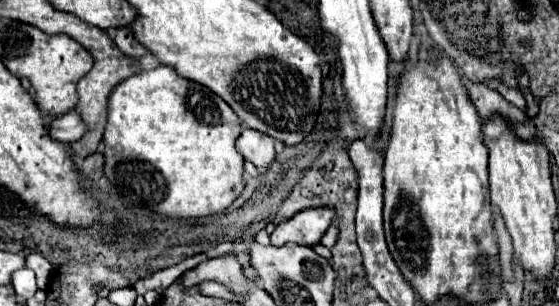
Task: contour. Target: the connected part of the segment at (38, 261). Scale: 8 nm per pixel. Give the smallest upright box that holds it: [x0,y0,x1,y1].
[26,254,52,288]

